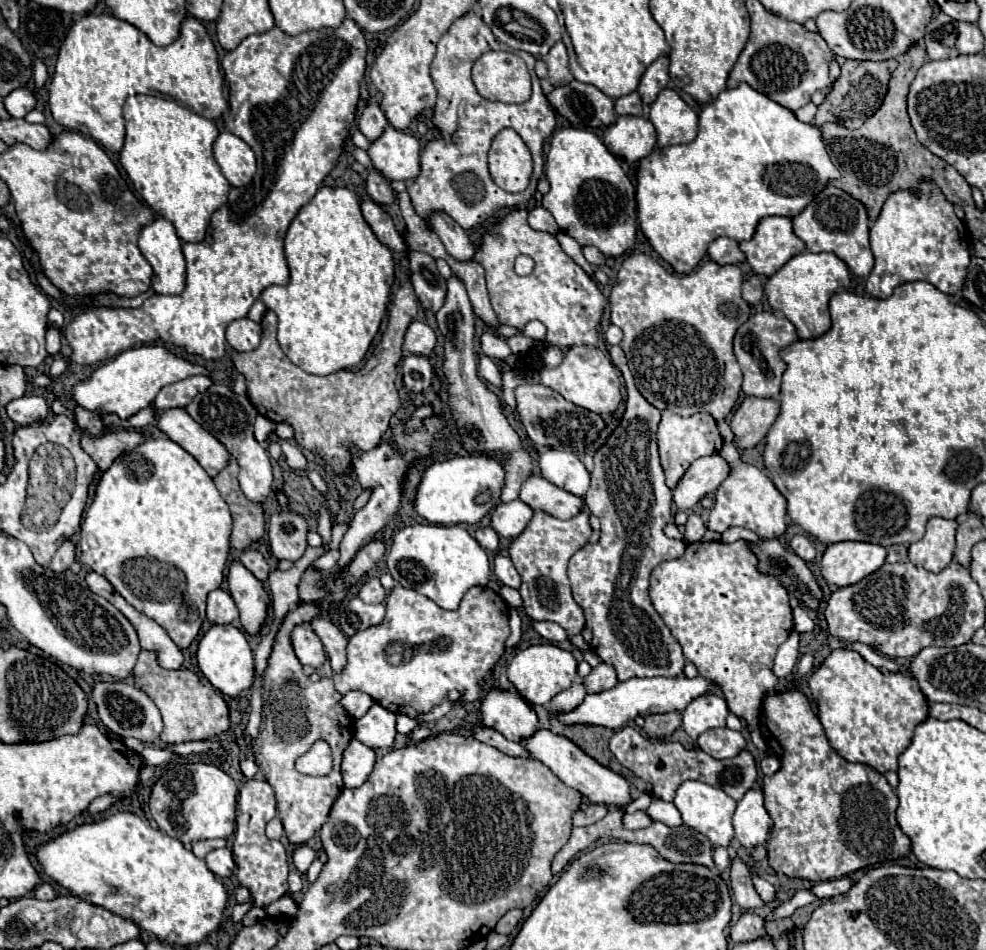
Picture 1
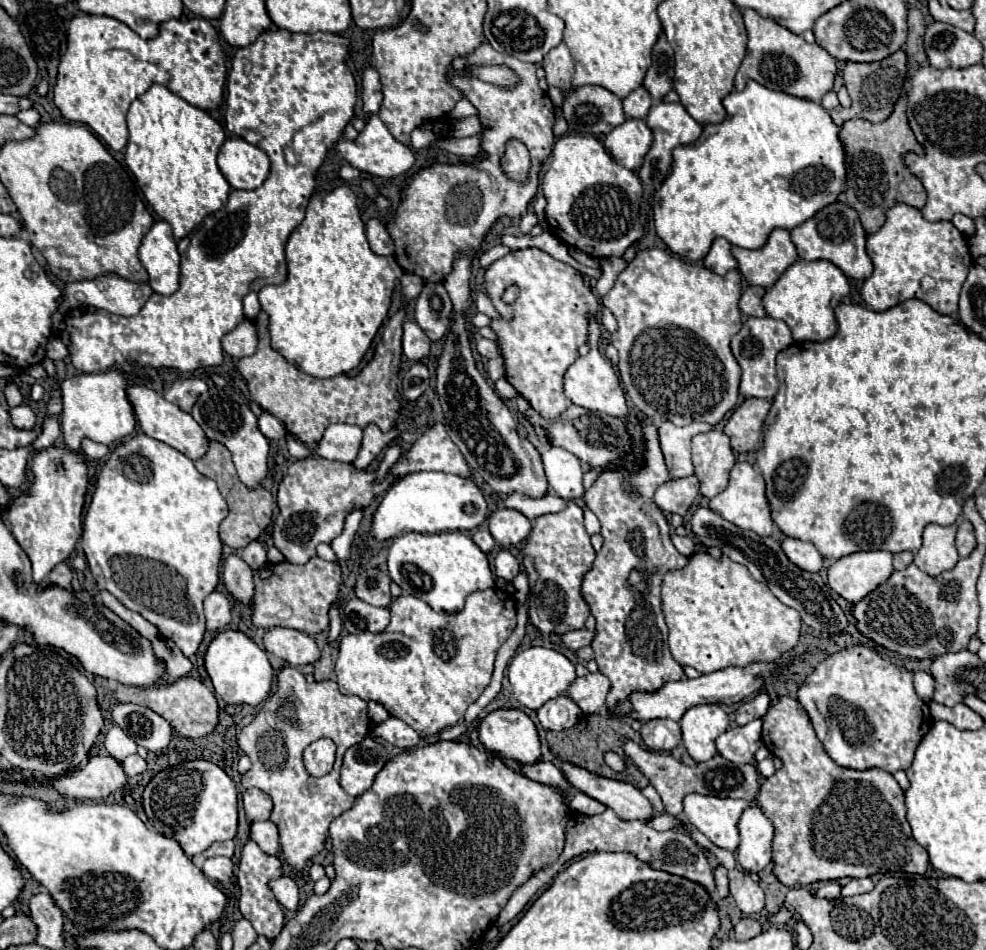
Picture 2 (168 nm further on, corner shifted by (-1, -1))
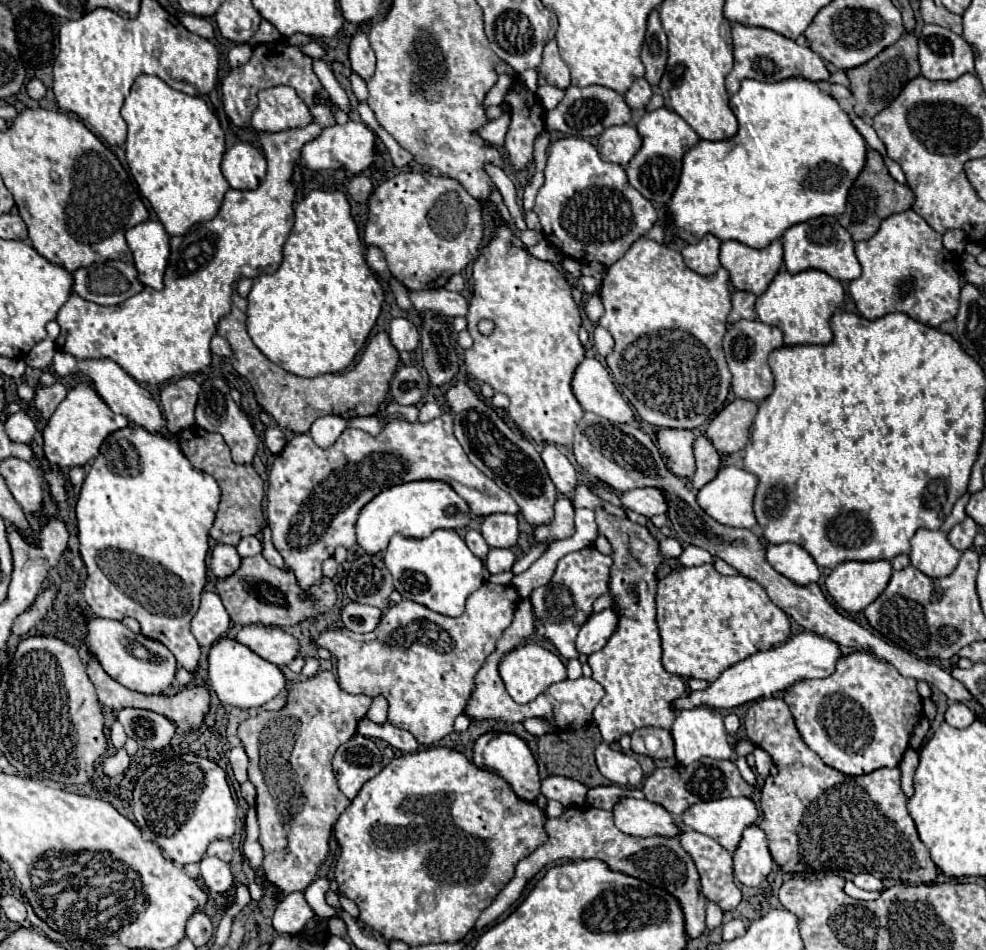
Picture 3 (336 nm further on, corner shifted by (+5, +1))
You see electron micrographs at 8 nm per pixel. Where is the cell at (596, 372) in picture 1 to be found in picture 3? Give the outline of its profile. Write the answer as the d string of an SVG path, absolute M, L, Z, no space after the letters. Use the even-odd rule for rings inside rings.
M585 359L573 377L573 393L585 411L591 411L611 423L629 423L631 405L623 399L611 381L609 371L597 359Z

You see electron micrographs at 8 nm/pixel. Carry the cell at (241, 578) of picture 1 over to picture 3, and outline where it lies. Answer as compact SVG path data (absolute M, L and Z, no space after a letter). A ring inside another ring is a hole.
M217 543L213 553L211 553L211 571L223 579L225 575L233 575L233 571L237 571L237 567L241 565L241 557L237 555L237 549L231 547L231 545L223 545L223 543Z

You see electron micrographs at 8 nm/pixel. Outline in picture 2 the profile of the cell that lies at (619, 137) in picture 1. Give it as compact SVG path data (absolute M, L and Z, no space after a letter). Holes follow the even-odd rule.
M627 119L607 135L605 149L619 165L635 171L641 167L651 143L653 133L647 123L643 119Z

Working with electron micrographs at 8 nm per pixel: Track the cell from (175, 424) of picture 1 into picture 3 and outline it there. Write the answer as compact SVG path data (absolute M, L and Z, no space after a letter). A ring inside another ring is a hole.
M57 351L53 357L53 371L59 377L65 375L83 375L91 381L91 385L95 387L97 395L107 403L107 407L113 413L125 415L129 421L133 421L135 425L151 431L151 433L167 433L165 431L165 417L159 409L159 405L155 403L155 399L151 397L151 393L147 389L143 389L131 375L127 375L113 359L77 359L71 353L63 353Z

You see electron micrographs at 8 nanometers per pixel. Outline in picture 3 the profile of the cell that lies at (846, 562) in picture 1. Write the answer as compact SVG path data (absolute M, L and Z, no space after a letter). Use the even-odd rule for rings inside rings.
M847 561L831 571L825 585L841 609L847 613L859 613L883 593L891 579L891 571L889 561Z

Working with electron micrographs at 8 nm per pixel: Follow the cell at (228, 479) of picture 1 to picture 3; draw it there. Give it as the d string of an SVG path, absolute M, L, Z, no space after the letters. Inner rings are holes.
M193 425L193 427L187 427L187 429L179 431L177 441L179 441L181 451L189 459L189 463L195 469L201 469L201 471L213 475L215 481L221 487L221 503L219 503L215 523L213 523L209 535L217 543L237 545L243 537L261 533L263 523L265 523L263 509L261 509L261 503L263 503L263 497L265 497L265 483L257 475L253 465L251 463L247 463L247 465L233 463L231 461L231 451L229 451L227 443L223 441L223 437L219 433L209 433L205 429L201 429L199 425Z

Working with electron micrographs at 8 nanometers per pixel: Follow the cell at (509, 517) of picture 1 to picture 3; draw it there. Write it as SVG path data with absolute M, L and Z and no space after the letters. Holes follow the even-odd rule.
M505 513L487 515L481 525L481 535L489 543L489 547L513 547L519 539L517 517Z

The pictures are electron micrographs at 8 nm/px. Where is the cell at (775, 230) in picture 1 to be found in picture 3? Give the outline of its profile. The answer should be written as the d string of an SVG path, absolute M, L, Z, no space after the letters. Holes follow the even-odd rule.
M723 241L719 261L721 261L721 267L727 269L729 279L735 285L735 289L749 291L753 295L761 295L783 265L783 247L781 247L781 241L773 241L765 249L753 249L749 245L739 243L739 241Z

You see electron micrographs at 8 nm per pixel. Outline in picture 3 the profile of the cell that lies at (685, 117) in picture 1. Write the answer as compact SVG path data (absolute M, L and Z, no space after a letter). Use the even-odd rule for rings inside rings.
M665 107L645 113L643 119L637 123L637 133L641 135L643 145L637 151L637 155L629 161L629 165L625 167L627 179L651 203L667 205L679 183L683 155L699 143L699 137L677 113Z

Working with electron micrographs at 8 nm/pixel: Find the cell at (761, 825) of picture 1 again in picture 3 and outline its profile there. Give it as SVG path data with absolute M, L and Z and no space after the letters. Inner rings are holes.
M753 825L747 827L743 839L733 855L735 877L745 887L759 887L761 881L771 873L773 859L767 849L765 833Z

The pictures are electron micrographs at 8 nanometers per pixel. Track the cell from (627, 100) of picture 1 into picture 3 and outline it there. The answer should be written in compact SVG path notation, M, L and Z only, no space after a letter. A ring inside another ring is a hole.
M641 77L641 79L635 79L631 89L625 93L625 101L629 103L631 109L643 109L649 103L651 95L653 95L653 89L651 89L649 81L645 77Z

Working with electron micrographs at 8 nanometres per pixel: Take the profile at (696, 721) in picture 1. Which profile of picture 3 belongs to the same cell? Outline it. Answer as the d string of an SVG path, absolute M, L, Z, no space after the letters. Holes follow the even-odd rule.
M701 705L701 707L679 711L671 727L671 735L675 741L675 759L681 765L691 765L699 761L701 757L711 757L711 759L731 759L733 757L733 747L729 743L729 735L725 733L723 717L719 711L711 707Z

